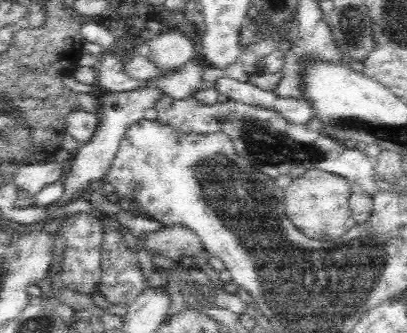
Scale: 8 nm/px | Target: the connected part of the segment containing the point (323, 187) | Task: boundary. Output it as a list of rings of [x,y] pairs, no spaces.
[[[307,169],[301,176],[294,177],[284,189],[285,215],[307,238],[335,240],[352,226],[350,194],[351,187],[346,178],[322,170]]]

